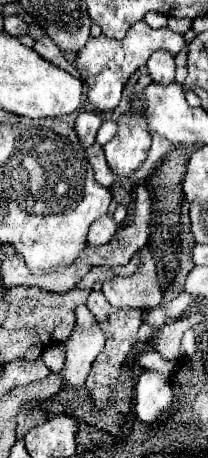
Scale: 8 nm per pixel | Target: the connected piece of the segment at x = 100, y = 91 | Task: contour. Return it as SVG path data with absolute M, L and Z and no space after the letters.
M140 20L128 30L128 34L122 40L114 40L114 38L108 38L104 34L100 34L96 38L90 36L86 46L80 52L76 52L74 66L80 70L80 80L88 82L88 86L90 86L88 100L95 111L108 113L118 106L120 96L122 96L122 88L128 82L128 78L140 66L144 66L156 50L168 50L176 56L184 46L186 46L186 40L182 34L176 34L170 28L154 30L144 20Z

